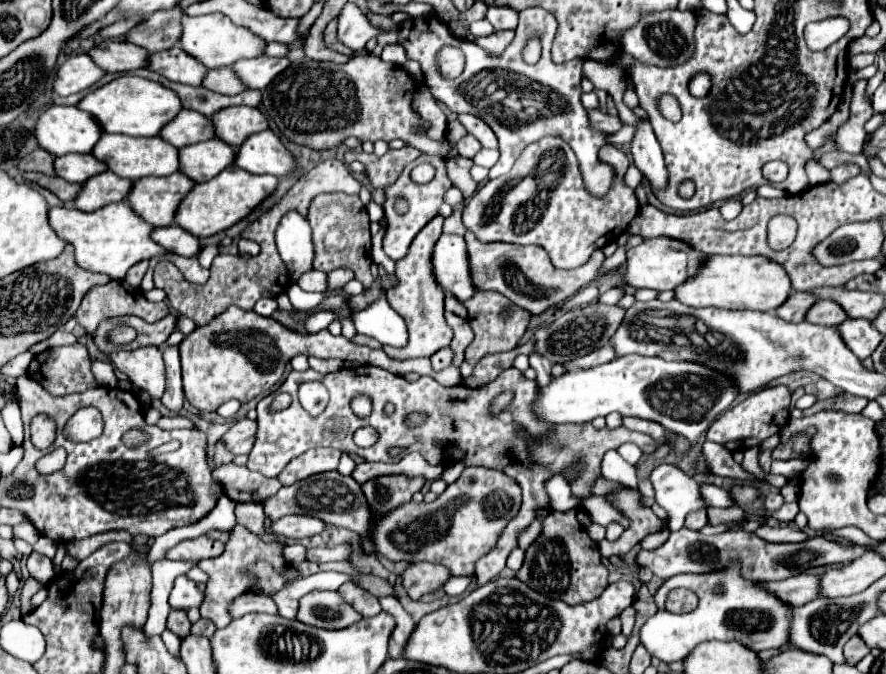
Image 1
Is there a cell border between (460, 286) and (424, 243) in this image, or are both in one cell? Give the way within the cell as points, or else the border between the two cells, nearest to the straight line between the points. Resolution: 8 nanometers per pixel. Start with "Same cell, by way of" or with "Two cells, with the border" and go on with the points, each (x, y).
Two cells, with the border (443, 232), (439, 236), (438, 241), (436, 241), (434, 250), (431, 252), (431, 274), (433, 274), (433, 278), (439, 285), (441, 292), (445, 294)

